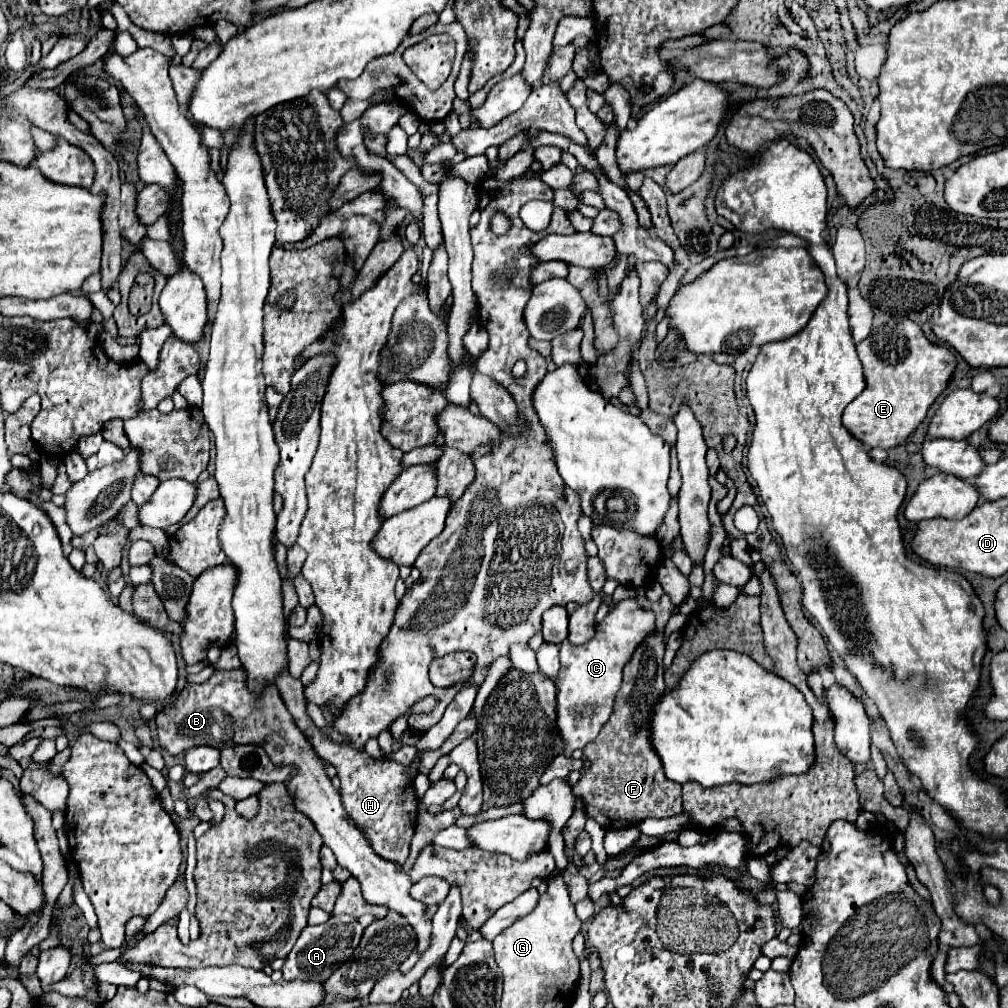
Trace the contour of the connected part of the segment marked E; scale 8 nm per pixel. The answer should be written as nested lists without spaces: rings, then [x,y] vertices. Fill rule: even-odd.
[[[910,319],[892,329],[872,331],[856,349],[862,355],[866,389],[844,409],[842,423],[868,449],[892,449],[904,443],[926,419],[928,409],[944,393],[956,371],[956,357],[950,349],[930,343],[920,325]]]

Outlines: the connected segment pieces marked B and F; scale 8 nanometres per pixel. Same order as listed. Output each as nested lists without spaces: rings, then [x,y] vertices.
[[[244,669],[234,671],[216,671],[208,681],[200,685],[188,683],[182,693],[166,705],[156,715],[156,727],[158,727],[158,741],[160,745],[170,753],[178,755],[198,745],[210,745],[216,749],[240,745],[240,743],[256,743],[266,749],[272,763],[282,765],[296,765],[298,775],[294,775],[290,781],[286,781],[290,793],[296,799],[296,809],[302,811],[306,817],[312,819],[316,831],[322,835],[324,845],[330,847],[338,859],[338,863],[356,875],[356,879],[362,885],[362,895],[372,905],[384,905],[392,911],[398,911],[406,917],[406,921],[416,929],[418,933],[418,955],[428,951],[432,945],[432,923],[426,913],[426,905],[412,899],[410,887],[412,879],[408,879],[408,871],[412,869],[412,863],[416,855],[432,843],[432,835],[436,835],[442,829],[450,827],[458,817],[460,809],[454,807],[452,811],[444,811],[438,815],[428,813],[428,809],[420,803],[418,807],[418,829],[414,833],[412,849],[404,865],[392,863],[388,859],[380,859],[372,851],[372,845],[368,843],[368,837],[352,823],[350,815],[344,811],[338,791],[332,787],[332,781],[324,773],[324,765],[316,757],[314,749],[306,743],[302,731],[292,723],[292,715],[288,713],[276,685],[268,687],[260,699],[248,691],[248,679],[244,679]]]
[[[664,593],[660,597],[660,601],[650,603],[648,605],[654,613],[656,613],[656,633],[650,635],[650,639],[646,639],[634,653],[632,661],[624,667],[624,681],[622,687],[616,695],[616,703],[614,703],[614,711],[608,719],[608,723],[600,729],[598,739],[594,739],[592,743],[588,743],[588,747],[584,747],[584,757],[590,761],[590,767],[584,771],[584,775],[580,777],[580,781],[574,787],[574,795],[582,797],[586,803],[586,815],[596,819],[600,823],[602,829],[608,831],[610,829],[624,829],[624,827],[632,827],[638,825],[640,821],[648,819],[648,817],[672,817],[678,815],[682,811],[682,799],[680,799],[680,785],[672,783],[666,775],[664,769],[660,767],[660,757],[656,755],[656,751],[652,751],[652,745],[648,745],[648,715],[652,715],[652,707],[656,705],[656,699],[660,699],[660,695],[664,695],[666,685],[664,685],[664,667],[662,667],[662,657],[664,657],[664,643],[662,643],[662,633],[664,627],[674,611],[674,603],[670,601],[668,593]]]

